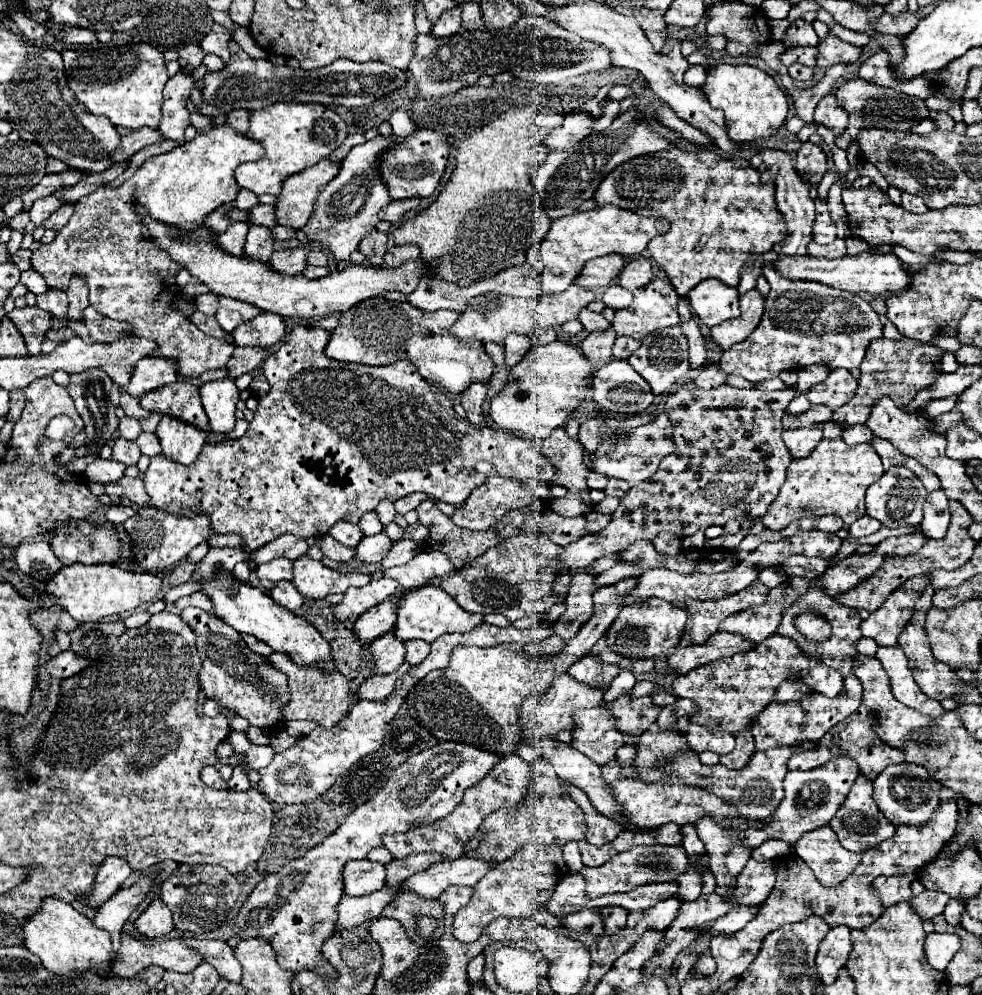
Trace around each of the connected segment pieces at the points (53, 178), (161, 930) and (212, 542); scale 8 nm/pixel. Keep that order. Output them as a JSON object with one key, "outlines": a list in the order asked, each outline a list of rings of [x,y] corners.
{"outlines":[[[[69,169],[69,171],[63,171],[63,173],[47,173],[35,187],[31,187],[27,193],[21,195],[23,209],[31,209],[33,201],[47,197],[61,187],[75,185],[77,181],[79,181],[79,173],[75,173],[75,169]]],[[[153,897],[149,907],[135,921],[135,927],[145,937],[151,937],[151,939],[161,937],[161,935],[165,935],[165,933],[169,933],[173,929],[171,909],[159,897]]],[[[213,535],[209,539],[209,547],[241,547],[243,543],[235,535]]]]}

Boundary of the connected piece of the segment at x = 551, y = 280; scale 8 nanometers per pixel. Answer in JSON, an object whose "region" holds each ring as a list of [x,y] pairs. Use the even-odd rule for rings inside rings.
{"region":[[[605,205],[591,211],[581,211],[555,219],[551,223],[547,237],[541,241],[541,257],[545,265],[541,273],[543,291],[545,293],[565,291],[569,285],[575,283],[575,279],[581,275],[581,269],[589,259],[603,257],[609,253],[623,253],[625,257],[641,253],[657,233],[665,233],[667,229],[669,229],[667,221],[663,221],[661,217],[643,217],[633,211],[619,209],[615,205]]]}

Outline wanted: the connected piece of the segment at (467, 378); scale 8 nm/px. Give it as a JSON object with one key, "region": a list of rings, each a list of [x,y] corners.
{"region":[[[371,297],[339,313],[339,325],[331,331],[325,355],[337,361],[389,365],[399,359],[409,359],[419,373],[449,393],[461,393],[475,381],[489,381],[493,375],[493,361],[479,341],[455,341],[449,325],[455,323],[455,311],[423,311],[409,303],[387,301],[385,297]]]}

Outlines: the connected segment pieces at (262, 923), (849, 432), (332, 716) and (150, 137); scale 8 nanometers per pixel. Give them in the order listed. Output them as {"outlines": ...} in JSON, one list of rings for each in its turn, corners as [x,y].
{"outlines":[[[[441,741],[435,747],[429,747],[429,749],[423,749],[423,751],[415,753],[415,755],[411,755],[405,763],[401,763],[393,771],[393,775],[383,785],[383,789],[373,799],[369,799],[367,803],[359,805],[343,821],[343,825],[335,833],[331,833],[327,839],[323,839],[323,843],[319,843],[315,849],[307,851],[301,859],[289,861],[277,873],[267,875],[253,889],[253,893],[247,897],[247,901],[243,903],[243,907],[241,907],[239,915],[237,915],[237,927],[241,931],[241,937],[245,937],[245,939],[261,937],[261,939],[269,941],[273,945],[275,953],[277,953],[277,963],[283,969],[291,971],[293,975],[297,975],[299,971],[307,969],[307,971],[313,971],[313,973],[323,975],[323,977],[337,977],[335,967],[325,959],[325,955],[321,953],[321,947],[333,935],[333,931],[337,927],[337,905],[339,905],[339,899],[343,895],[341,871],[343,871],[345,863],[349,859],[363,859],[363,857],[367,857],[369,849],[381,845],[381,835],[405,833],[409,829],[431,825],[431,823],[447,817],[459,805],[463,793],[471,785],[477,785],[481,779],[485,779],[487,773],[491,771],[491,767],[497,761],[499,761],[497,753],[479,749],[475,745],[459,743],[459,741],[453,741],[453,743]]],[[[849,425],[849,427],[843,431],[843,439],[847,441],[847,445],[869,443],[871,431],[869,431],[865,425]]],[[[271,653],[267,657],[267,663],[273,669],[277,669],[277,671],[287,675],[287,687],[289,687],[291,699],[289,699],[287,707],[281,709],[285,721],[309,719],[309,721],[317,721],[321,727],[333,727],[349,713],[349,707],[353,705],[353,697],[351,697],[349,681],[347,681],[347,677],[341,671],[329,673],[323,667],[319,667],[317,663],[299,665],[287,653]]],[[[141,127],[125,137],[121,137],[121,145],[119,145],[119,153],[115,153],[115,163],[119,163],[121,159],[129,159],[133,153],[141,151],[147,145],[153,143],[161,143],[165,141],[159,129],[151,129],[151,127]]]]}

